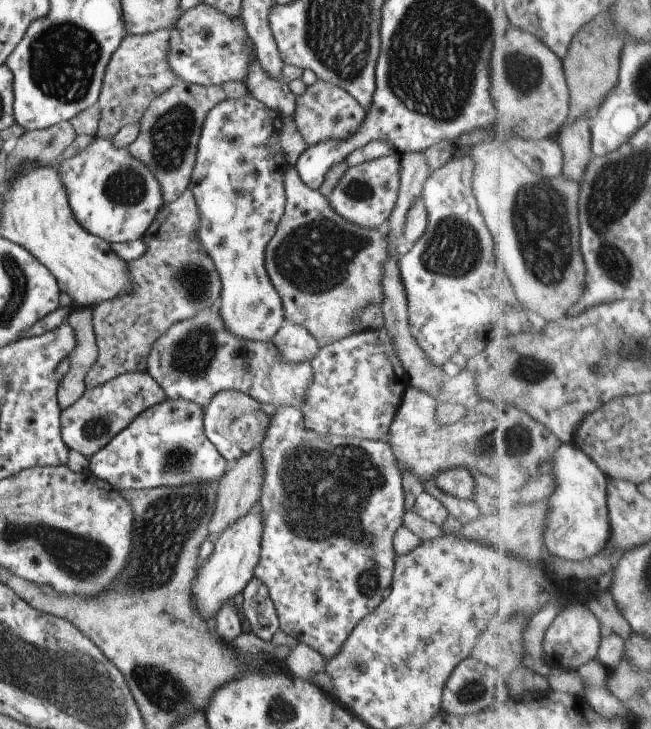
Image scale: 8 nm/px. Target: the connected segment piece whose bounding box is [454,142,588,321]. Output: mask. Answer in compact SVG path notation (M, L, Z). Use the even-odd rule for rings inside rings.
M478 143L473 147L460 147L454 146L454 155L470 155L475 160L475 175L473 176L473 193L477 198L479 209L485 218L487 229L492 235L494 256L496 257L496 267L499 271L503 271L505 264L508 268L508 276L512 281L513 287L517 292L517 297L520 299L522 305L528 309L532 309L534 312L542 315L548 321L559 321L561 318L570 314L571 310L583 298L584 291L587 289L587 262L584 256L582 256L582 246L580 246L580 203L581 203L581 184L578 181L573 181L570 177L567 177L564 172L557 177L544 176L543 174L533 171L532 168L528 168L521 158L518 158L515 154L515 147L506 143Z

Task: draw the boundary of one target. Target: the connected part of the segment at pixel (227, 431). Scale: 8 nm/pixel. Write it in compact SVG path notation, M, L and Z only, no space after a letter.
M237 390L217 392L205 408L203 431L220 454L231 464L250 451L260 448L271 425L270 416L262 411L262 406L249 394Z

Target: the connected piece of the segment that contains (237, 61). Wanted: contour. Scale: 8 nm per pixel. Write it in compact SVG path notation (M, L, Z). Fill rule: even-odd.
M200 3L187 10L170 28L169 65L177 78L195 85L220 87L226 82L245 82L257 50L240 17L231 17Z

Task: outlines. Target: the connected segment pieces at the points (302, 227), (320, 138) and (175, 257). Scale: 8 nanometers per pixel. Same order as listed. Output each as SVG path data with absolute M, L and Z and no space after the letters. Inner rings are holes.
M288 166L284 175L284 188L285 188L285 211L282 215L280 224L274 233L274 236L269 240L267 247L265 248L265 267L268 273L272 286L278 291L280 295L284 318L288 324L302 325L310 330L310 334L317 340L320 347L329 345L330 343L338 342L347 336L350 336L357 330L357 321L359 320L359 314L364 309L371 305L380 305L384 298L384 291L382 286L382 279L384 278L385 267L391 257L389 251L389 242L387 241L386 232L388 230L383 228L367 229L347 220L344 220L331 206L327 196L322 194L318 189L310 189L309 186L304 184L304 181L299 177L296 169L292 166Z
M318 79L313 86L307 86L303 95L297 96L293 121L307 146L330 140L347 139L355 133L366 116L365 108L343 88Z
M188 187L174 202L162 206L154 224L143 239L147 242L147 252L127 262L131 289L129 293L101 302L93 307L93 331L97 344L97 359L85 378L86 390L104 386L113 378L147 368L147 358L153 344L172 325L194 318L199 312L216 308L221 295L221 278L214 261L203 247L199 237L200 217L192 189Z

